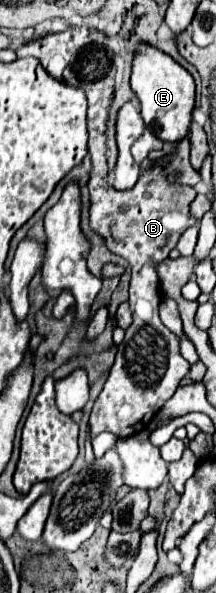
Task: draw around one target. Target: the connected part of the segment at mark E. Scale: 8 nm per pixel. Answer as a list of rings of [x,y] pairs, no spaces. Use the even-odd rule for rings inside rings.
[[[138,43],[132,63],[132,77],[130,77],[132,91],[140,101],[140,113],[146,127],[162,141],[178,143],[188,135],[192,107],[194,107],[194,79],[192,75],[176,63],[170,55],[156,49],[150,43]]]

